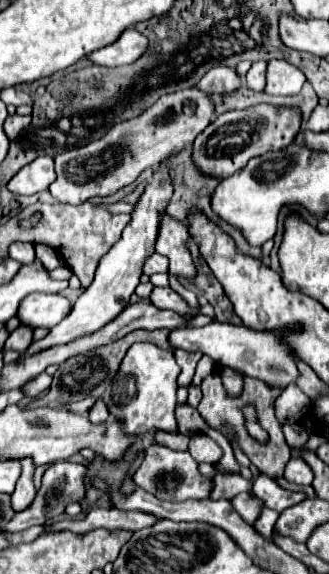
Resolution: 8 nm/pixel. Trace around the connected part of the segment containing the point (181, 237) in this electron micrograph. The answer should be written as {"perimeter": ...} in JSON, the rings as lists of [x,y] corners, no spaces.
{"perimeter":[[[165,213],[161,219],[155,251],[169,259],[169,271],[167,271],[169,275],[191,281],[197,277],[197,269],[193,265],[193,259],[191,259],[191,253],[187,247],[187,239],[189,239],[187,225],[177,223],[175,219],[171,219]]]}

